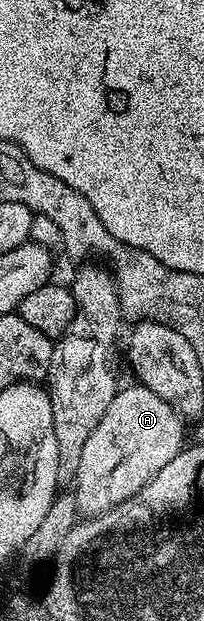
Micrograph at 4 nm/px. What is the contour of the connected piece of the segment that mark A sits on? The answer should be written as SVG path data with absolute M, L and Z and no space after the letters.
M132 385L117 390L83 446L73 493L77 511L84 517L102 514L129 499L184 447L185 424L174 407L146 386Z

